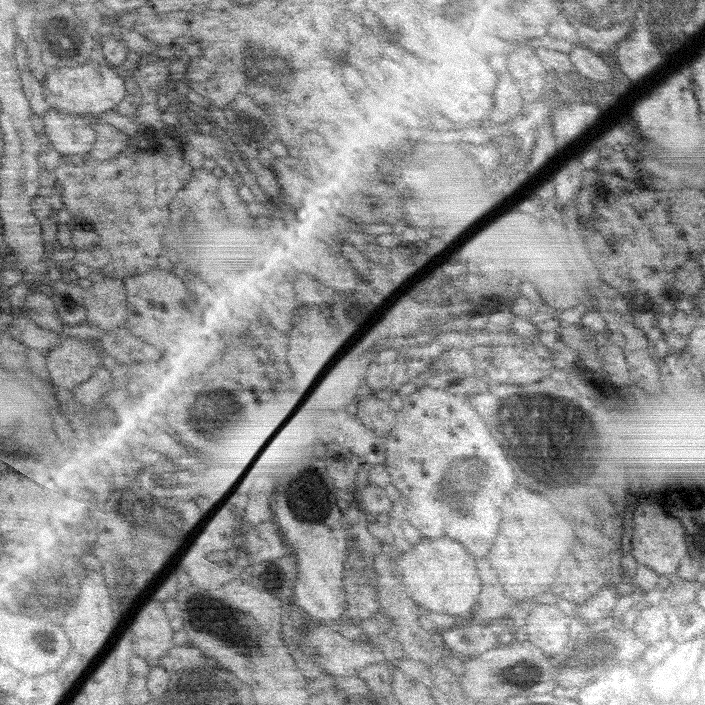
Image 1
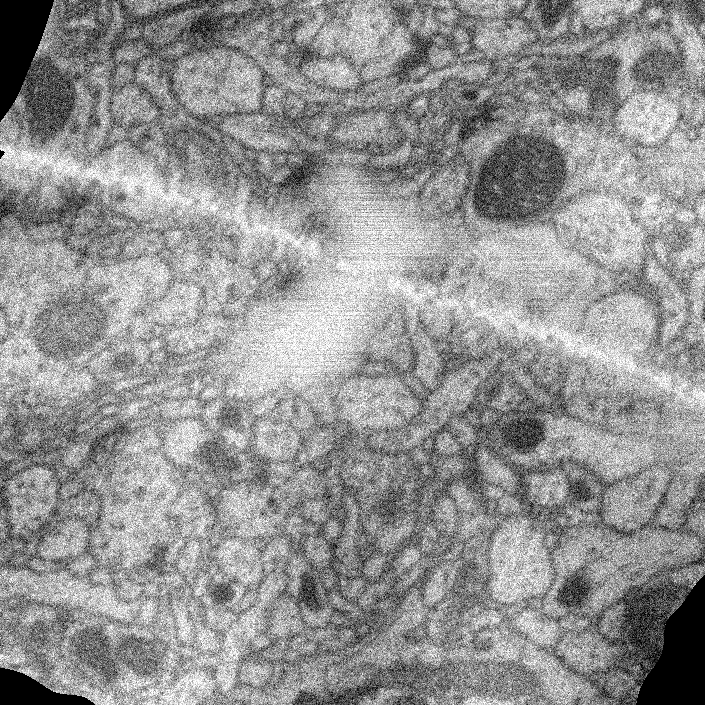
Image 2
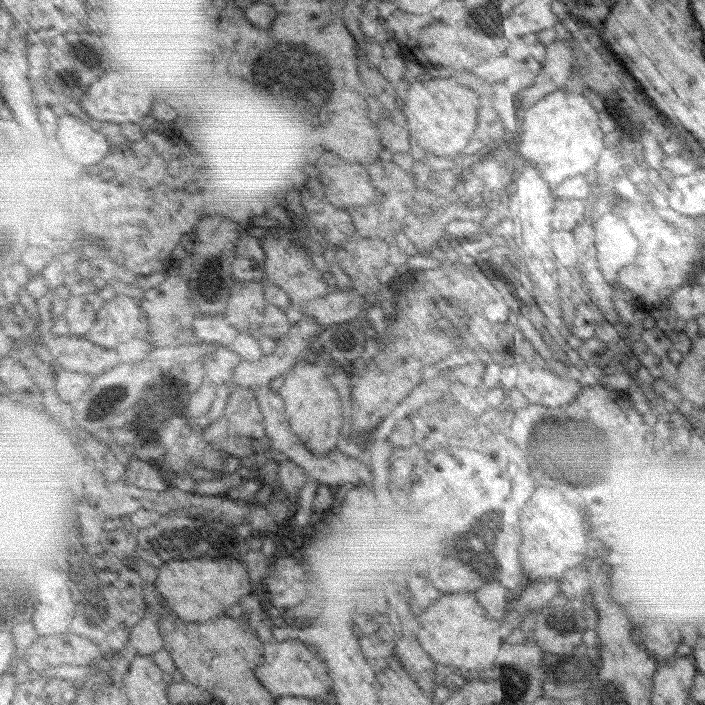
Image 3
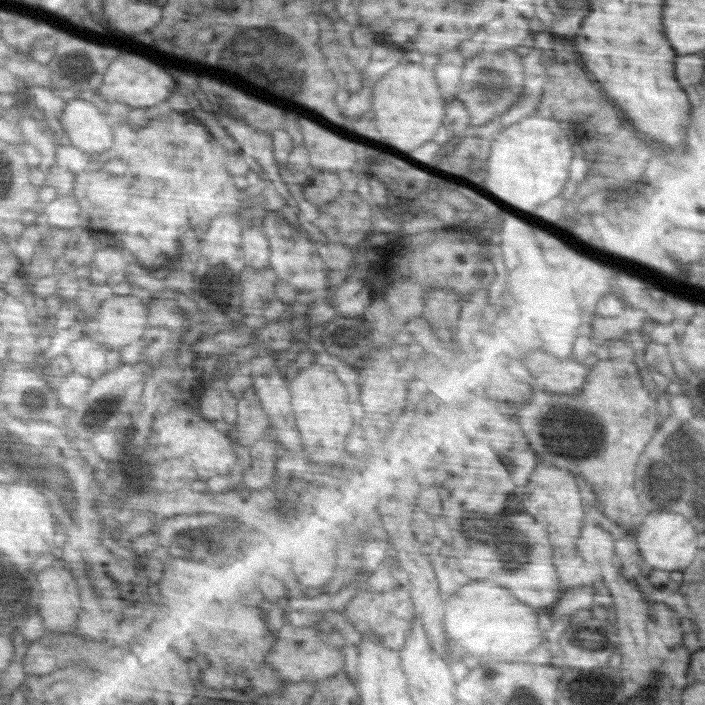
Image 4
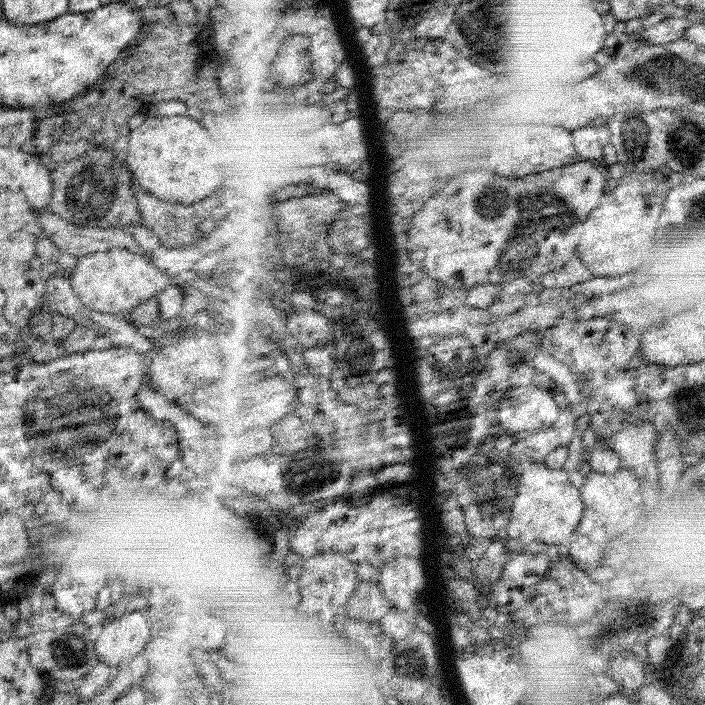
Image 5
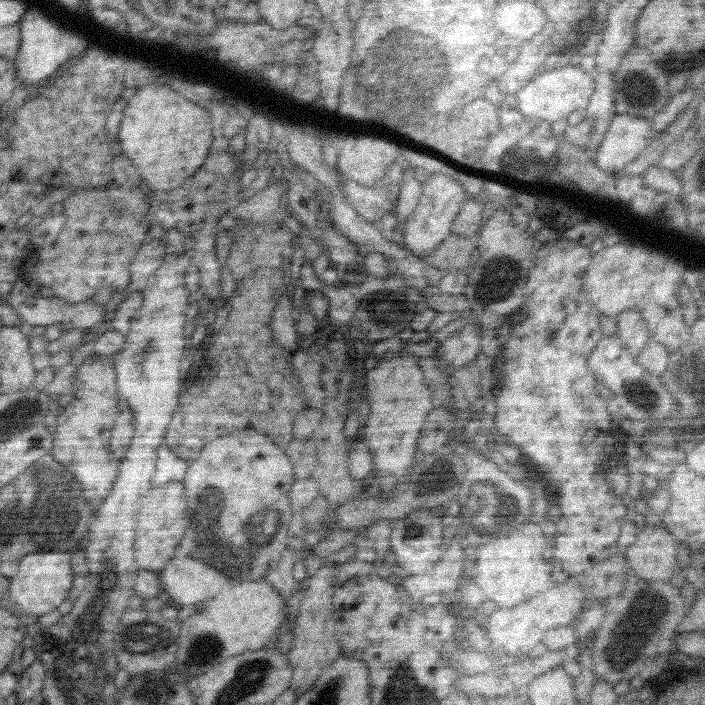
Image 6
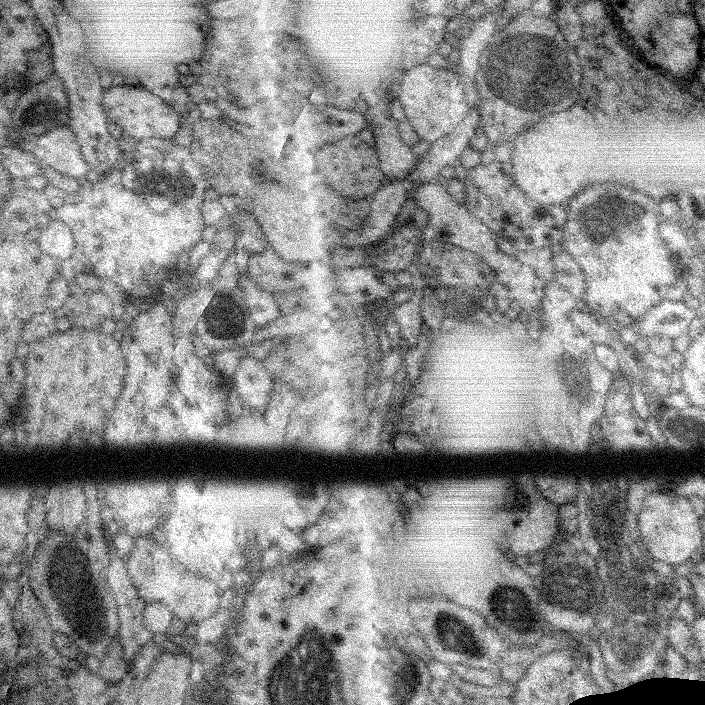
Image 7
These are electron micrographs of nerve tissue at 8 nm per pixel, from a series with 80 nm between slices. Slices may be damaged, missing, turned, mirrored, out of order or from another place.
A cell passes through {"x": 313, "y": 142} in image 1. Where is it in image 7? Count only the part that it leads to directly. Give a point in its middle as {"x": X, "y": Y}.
{"x": 353, "y": 166}

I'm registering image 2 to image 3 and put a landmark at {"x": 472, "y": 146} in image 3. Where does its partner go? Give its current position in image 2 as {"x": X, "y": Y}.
{"x": 164, "y": 168}

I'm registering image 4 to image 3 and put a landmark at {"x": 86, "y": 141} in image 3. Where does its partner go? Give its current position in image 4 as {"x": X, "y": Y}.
{"x": 96, "y": 130}

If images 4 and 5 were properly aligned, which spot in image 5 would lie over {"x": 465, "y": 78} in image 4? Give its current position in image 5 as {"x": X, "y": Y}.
{"x": 84, "y": 220}

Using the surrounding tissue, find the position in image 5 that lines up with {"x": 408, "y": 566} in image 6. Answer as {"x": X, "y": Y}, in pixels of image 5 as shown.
{"x": 549, "y": 401}

